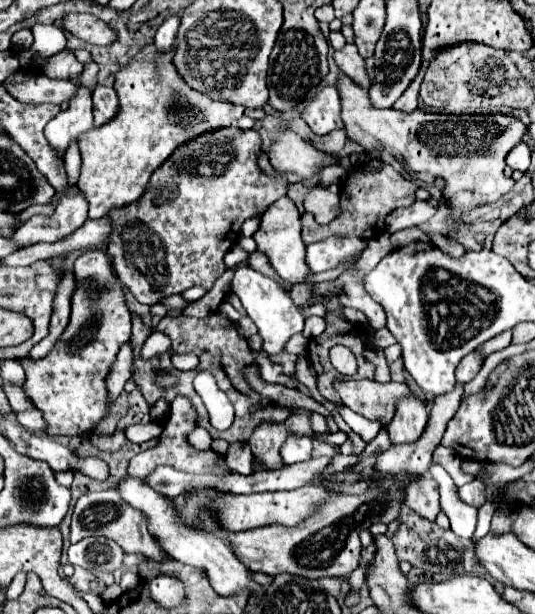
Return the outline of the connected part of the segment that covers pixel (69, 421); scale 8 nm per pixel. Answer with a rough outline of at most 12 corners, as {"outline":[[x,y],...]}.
{"outline":[[105,251],[73,269],[71,319],[39,361],[21,359],[45,433],[109,415],[107,375],[127,301]]}

